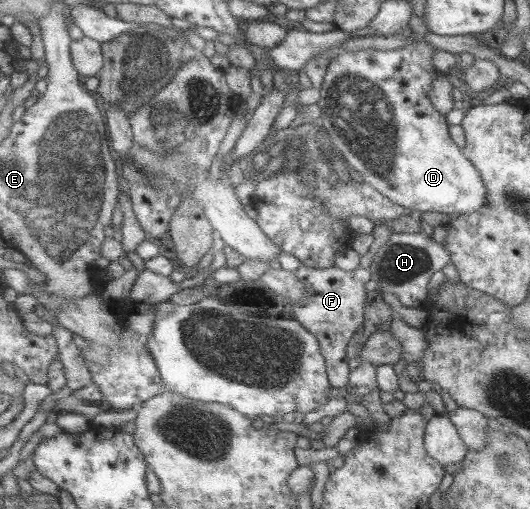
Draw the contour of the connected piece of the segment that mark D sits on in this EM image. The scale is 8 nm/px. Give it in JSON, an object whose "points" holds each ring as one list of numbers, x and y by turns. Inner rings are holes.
{"points":[[414,16,411,20,410,27,412,33,416,37,411,43,404,45,399,49,382,50,369,48,354,52,347,52,332,57,327,75,324,77,324,82,320,90,322,91,322,99,317,103,322,109,321,121,325,131,329,133,336,149,345,157,349,166,356,170,363,178,363,181,369,183,383,193,385,197,403,207,421,212,437,212,438,214,452,213,475,213,477,209,483,209,483,205,487,205,487,185,482,179,482,174,479,173,474,162,470,160,458,146,458,142,454,140,450,132,450,125,447,123,447,117,439,110,435,109,434,102,431,99,430,93,434,89,434,79,438,77,438,68,435,65,434,53,435,46,428,44,426,35,430,32,427,22,422,17]]}

